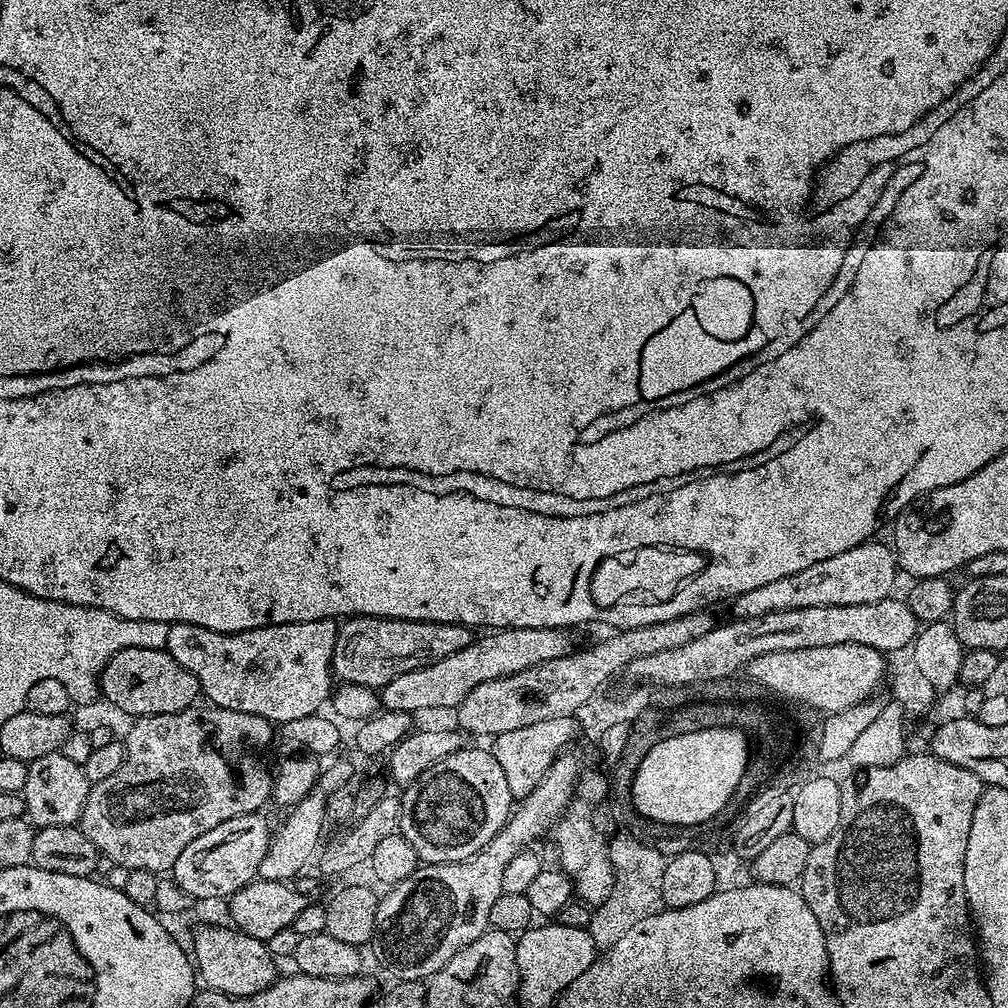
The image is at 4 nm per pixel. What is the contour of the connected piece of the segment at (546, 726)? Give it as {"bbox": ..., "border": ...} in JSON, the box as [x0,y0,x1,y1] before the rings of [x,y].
{"bbox":[490,717,576,798],"border":[[[573,717],[549,718],[524,726],[522,729],[507,731],[491,741],[490,751],[498,758],[498,766],[506,773],[506,786],[510,786],[513,797],[523,798],[531,794],[542,778],[550,770],[550,766],[561,752],[576,736],[576,720]]]}

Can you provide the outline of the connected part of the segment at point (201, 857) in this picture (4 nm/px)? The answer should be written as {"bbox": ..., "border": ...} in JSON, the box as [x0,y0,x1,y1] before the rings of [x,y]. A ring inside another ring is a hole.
{"bbox":[170,812,270,902],"border":[[[260,812],[242,814],[194,838],[194,842],[190,842],[190,846],[186,846],[182,854],[178,854],[178,862],[174,862],[170,869],[171,878],[196,902],[220,899],[223,901],[245,888],[261,875],[260,864],[263,865],[266,861],[270,829],[268,830],[268,824],[262,817]]]}

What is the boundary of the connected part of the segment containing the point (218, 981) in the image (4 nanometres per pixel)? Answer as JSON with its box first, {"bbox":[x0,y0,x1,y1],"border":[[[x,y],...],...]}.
{"bbox":[190,924,278,998],"border":[[[204,924],[193,934],[190,952],[194,957],[194,968],[198,973],[199,983],[205,989],[221,992],[233,998],[253,996],[266,990],[278,978],[277,957],[269,952],[265,941],[250,938],[250,934],[240,931],[235,926],[227,927]]]}

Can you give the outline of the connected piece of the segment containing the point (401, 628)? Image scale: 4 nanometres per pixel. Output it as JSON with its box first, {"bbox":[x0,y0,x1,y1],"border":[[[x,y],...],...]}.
{"bbox":[332,616,473,690],"border":[[[353,616],[339,625],[332,655],[332,675],[345,684],[379,690],[398,678],[398,674],[425,668],[442,658],[450,658],[450,654],[458,654],[458,650],[466,650],[473,639],[473,629],[467,628],[465,624]]]}

